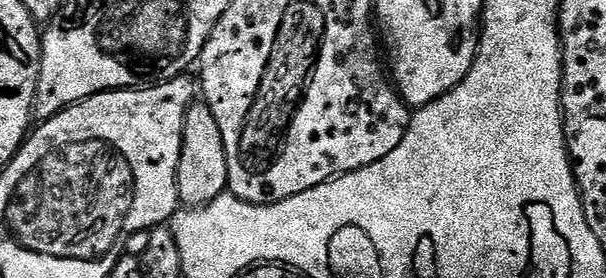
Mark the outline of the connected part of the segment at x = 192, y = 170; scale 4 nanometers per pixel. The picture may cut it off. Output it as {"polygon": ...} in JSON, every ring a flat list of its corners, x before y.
{"polygon":[[202,101,191,104,183,126,181,141,181,157,177,169,177,193,179,202,184,208,204,207,228,190,229,165,225,153,225,141,221,137,221,129,217,129,217,117]]}

